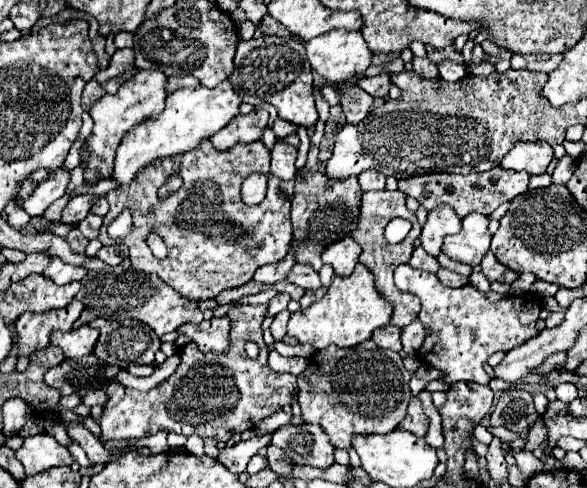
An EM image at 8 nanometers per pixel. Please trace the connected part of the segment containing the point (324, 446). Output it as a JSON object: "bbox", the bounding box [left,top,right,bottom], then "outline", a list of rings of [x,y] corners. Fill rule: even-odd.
{"bbox":[272,424,334,468],"outline":[[[316,424],[280,426],[272,434],[272,444],[282,448],[290,460],[316,468],[328,468],[334,462],[334,446],[328,434]]]}

